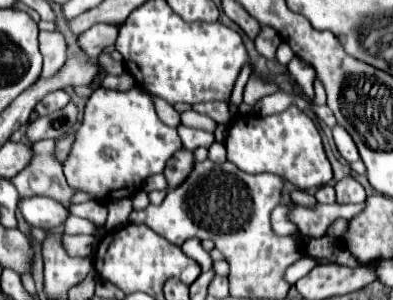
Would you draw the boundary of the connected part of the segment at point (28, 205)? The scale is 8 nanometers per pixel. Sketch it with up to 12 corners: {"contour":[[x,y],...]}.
{"contour":[[21,197],[17,207],[29,225],[47,231],[69,211],[51,197]]}

